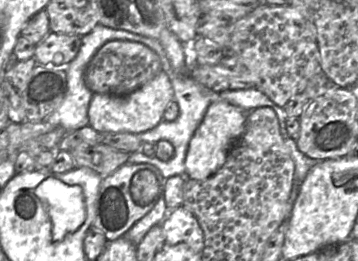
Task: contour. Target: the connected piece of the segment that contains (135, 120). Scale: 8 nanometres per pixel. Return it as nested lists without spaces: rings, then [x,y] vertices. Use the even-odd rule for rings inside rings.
[[[162,70],[150,82],[126,96],[93,93],[88,107],[89,125],[100,134],[140,134],[155,128],[162,120],[167,105],[174,100],[174,90],[167,74]]]

